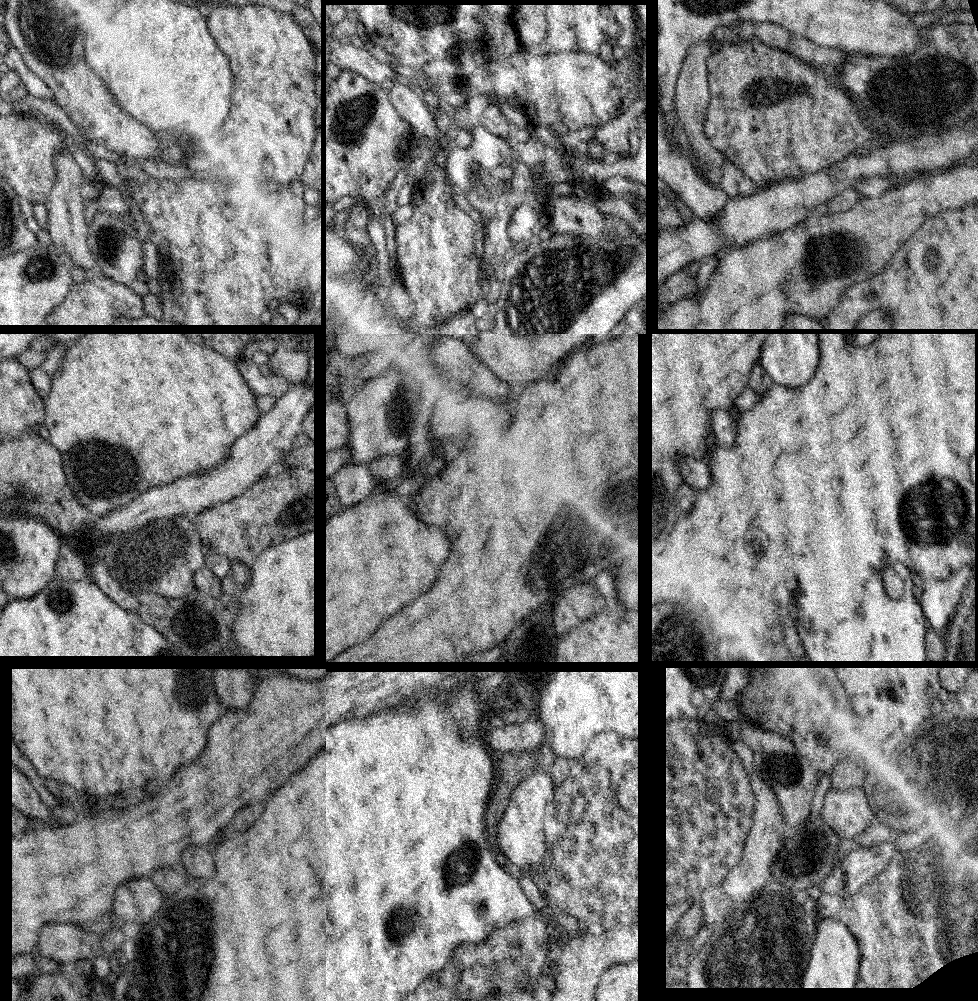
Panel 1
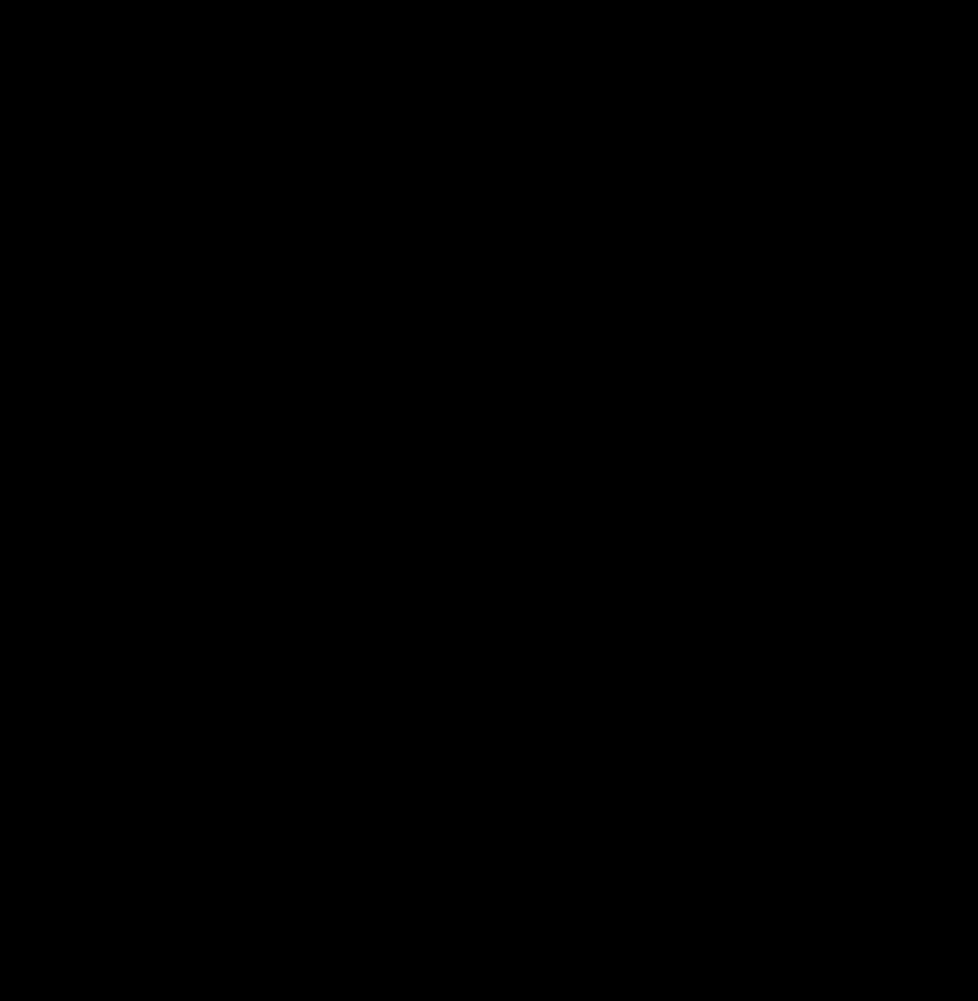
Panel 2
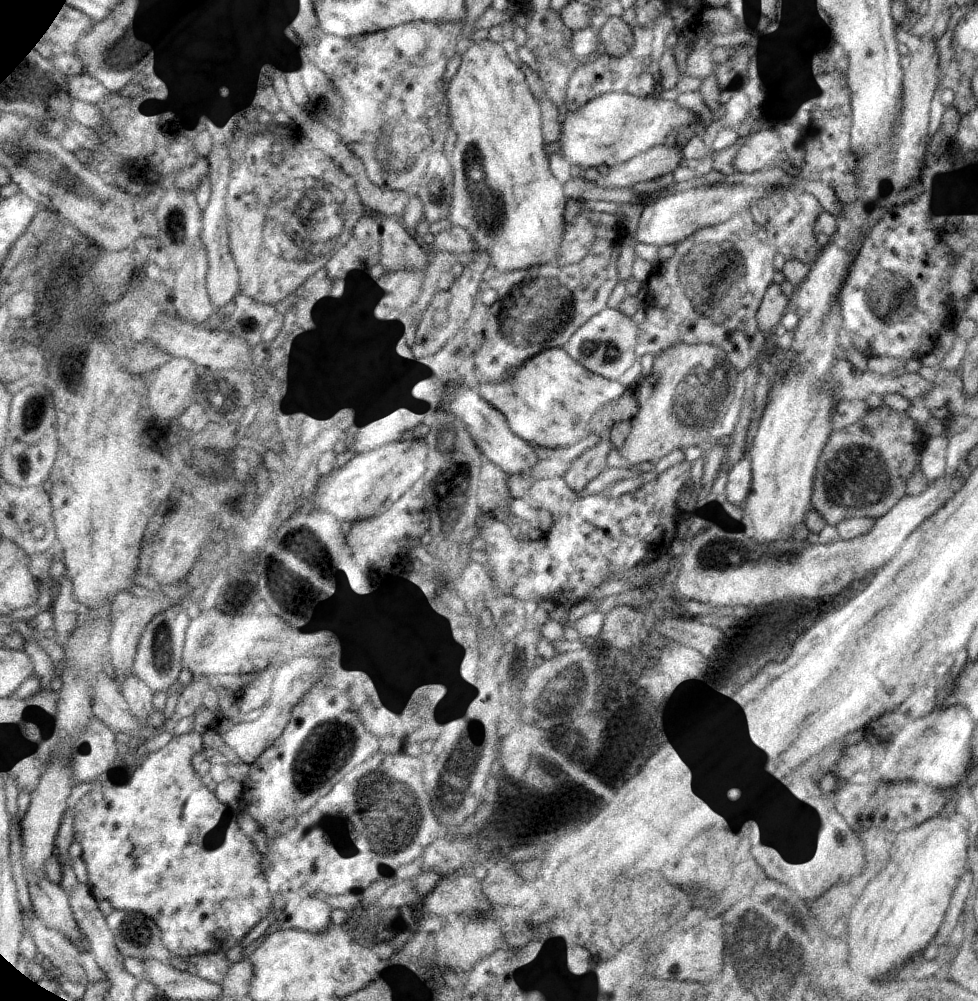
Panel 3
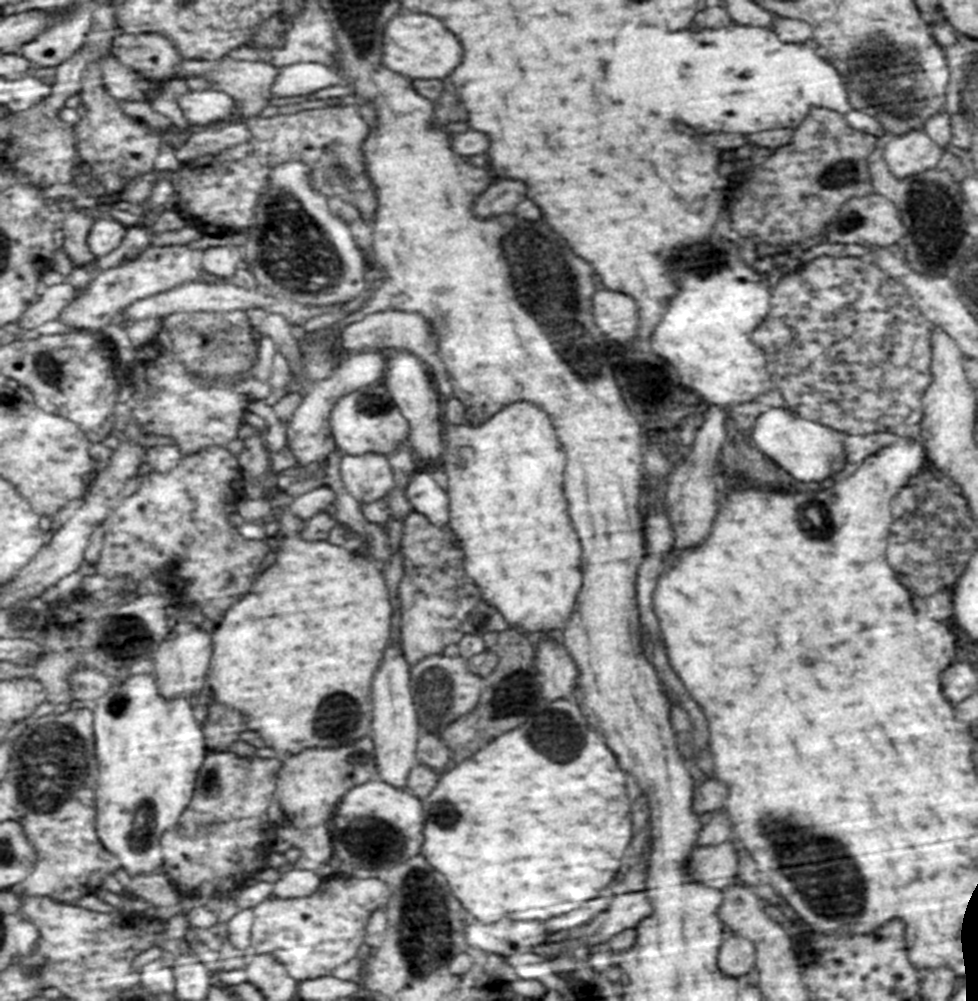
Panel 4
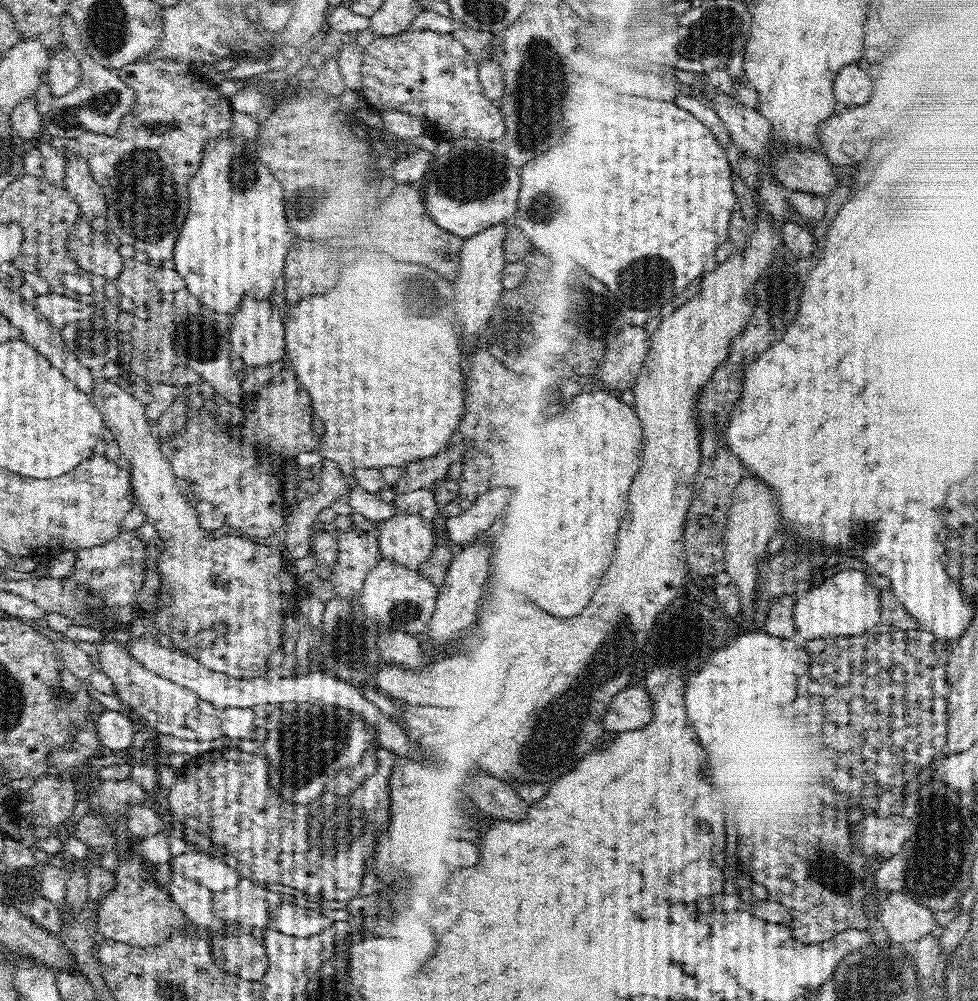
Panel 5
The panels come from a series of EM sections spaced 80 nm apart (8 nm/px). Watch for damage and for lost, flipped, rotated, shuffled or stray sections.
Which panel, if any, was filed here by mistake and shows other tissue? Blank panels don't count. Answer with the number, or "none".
3

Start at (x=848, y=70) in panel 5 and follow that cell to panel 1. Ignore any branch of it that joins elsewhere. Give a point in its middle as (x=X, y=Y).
(x=65, y=943)

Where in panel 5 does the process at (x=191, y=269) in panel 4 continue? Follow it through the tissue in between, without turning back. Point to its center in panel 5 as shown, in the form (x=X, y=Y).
(x=169, y=708)

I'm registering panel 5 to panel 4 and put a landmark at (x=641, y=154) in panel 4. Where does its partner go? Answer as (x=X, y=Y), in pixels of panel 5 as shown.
(x=639, y=872)

